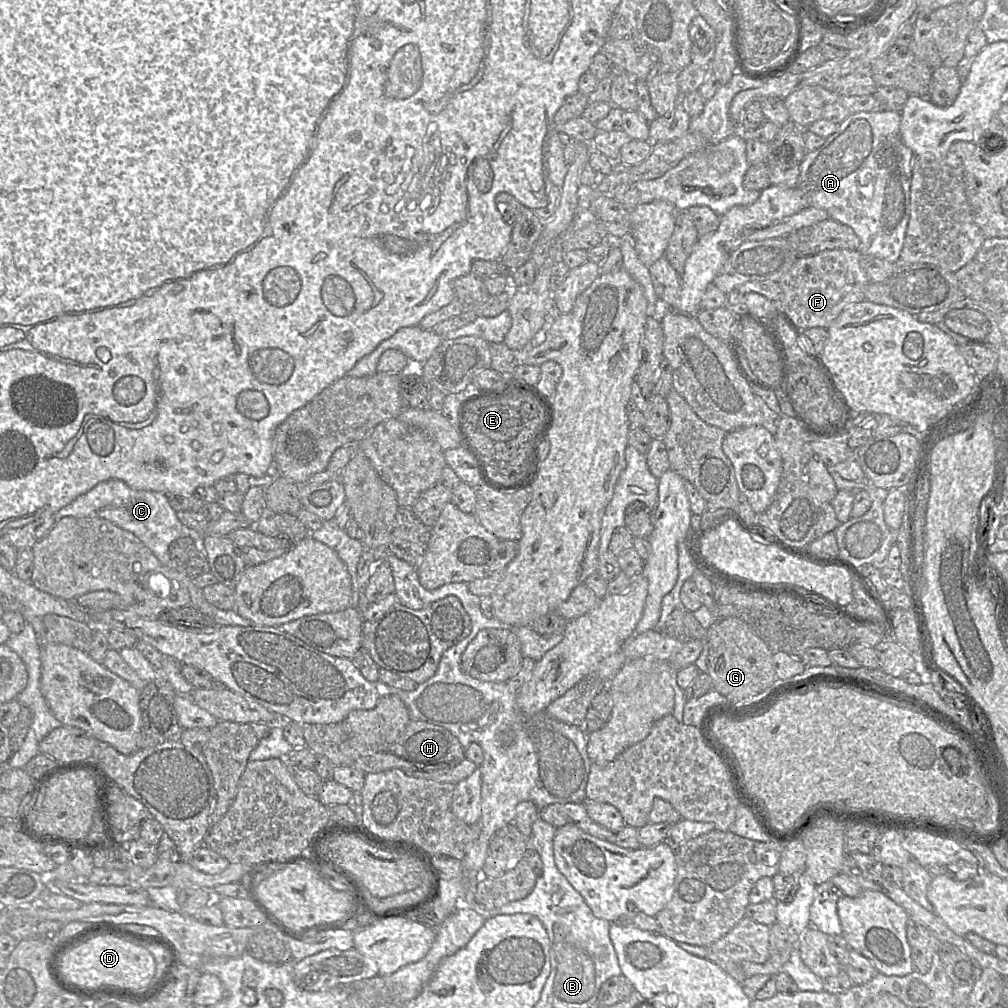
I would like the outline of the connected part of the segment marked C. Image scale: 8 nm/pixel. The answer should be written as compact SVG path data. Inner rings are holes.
M110 479L97 484L86 493L78 496L72 502L55 513L56 519L64 517L98 517L103 518L118 527L132 532L165 566L177 568L169 552L170 544L187 533L180 522L177 512L170 506L169 497L161 492L136 490L118 479Z

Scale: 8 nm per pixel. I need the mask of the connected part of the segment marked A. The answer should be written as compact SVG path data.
M895 111L859 112L849 115L823 146L808 152L800 164L797 187L808 199L808 206L827 211L830 219L853 229L860 239L861 256L875 256L897 263L910 218L910 187L913 152L900 136L901 114Z

